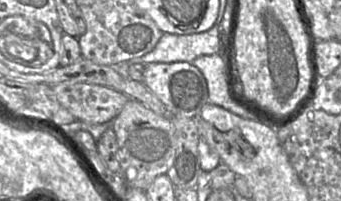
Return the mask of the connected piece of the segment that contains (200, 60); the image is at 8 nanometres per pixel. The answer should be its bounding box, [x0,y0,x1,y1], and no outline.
[192,51,255,120]

